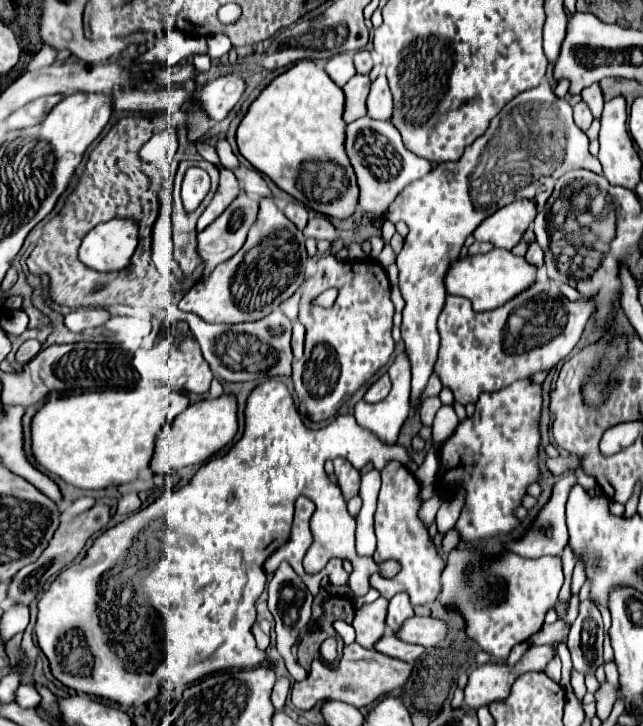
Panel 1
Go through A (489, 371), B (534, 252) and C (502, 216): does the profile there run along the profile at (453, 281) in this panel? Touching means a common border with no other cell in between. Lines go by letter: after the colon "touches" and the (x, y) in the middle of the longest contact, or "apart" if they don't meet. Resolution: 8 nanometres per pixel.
A: touches (494, 307)
B: touches (530, 263)
C: touches (502, 248)

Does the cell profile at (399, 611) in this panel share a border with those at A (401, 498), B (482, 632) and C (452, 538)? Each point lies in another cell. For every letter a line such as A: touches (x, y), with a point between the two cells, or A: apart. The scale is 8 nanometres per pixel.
A: touches (407, 595)
B: apart
C: apart

